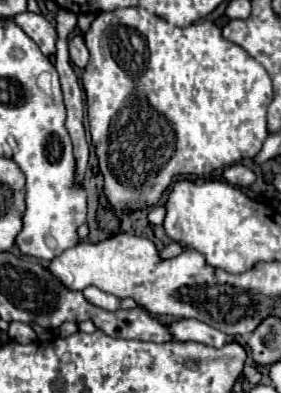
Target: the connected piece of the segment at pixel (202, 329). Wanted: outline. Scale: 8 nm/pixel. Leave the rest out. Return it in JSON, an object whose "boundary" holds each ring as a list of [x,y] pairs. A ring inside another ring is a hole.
{"boundary":[[[179,320],[179,322],[173,322],[169,326],[173,330],[173,336],[181,342],[201,342],[201,344],[209,344],[209,346],[215,346],[215,348],[221,348],[225,346],[227,342],[227,336],[205,324],[205,322],[199,322],[199,320]]]}

